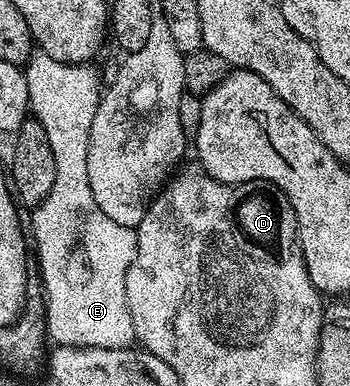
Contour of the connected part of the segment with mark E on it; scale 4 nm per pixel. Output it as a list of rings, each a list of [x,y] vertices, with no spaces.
[[[36,51],[28,58],[23,66],[26,75],[26,83],[28,84],[28,104],[30,106],[31,116],[38,122],[42,123],[42,127],[46,131],[46,139],[50,139],[50,151],[54,151],[54,187],[50,191],[50,195],[42,201],[40,206],[31,210],[32,229],[30,225],[30,237],[34,242],[34,257],[40,262],[40,280],[44,283],[44,308],[46,310],[46,333],[49,338],[53,337],[56,345],[73,345],[74,347],[106,347],[107,349],[127,349],[136,341],[134,335],[134,327],[130,319],[130,307],[126,303],[126,275],[130,271],[130,263],[134,263],[134,255],[136,254],[136,231],[132,227],[119,226],[114,223],[98,207],[97,200],[91,194],[90,178],[87,175],[87,152],[90,151],[90,129],[94,120],[95,112],[98,111],[102,84],[99,72],[95,68],[91,69],[91,64],[83,65],[67,65],[58,59],[54,59],[50,55]]]

